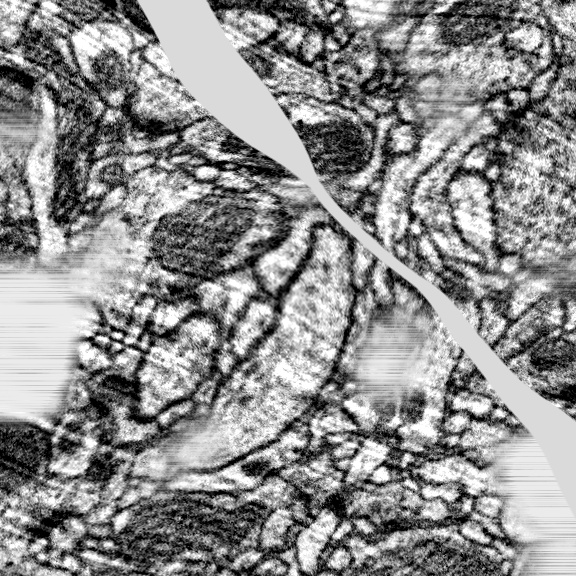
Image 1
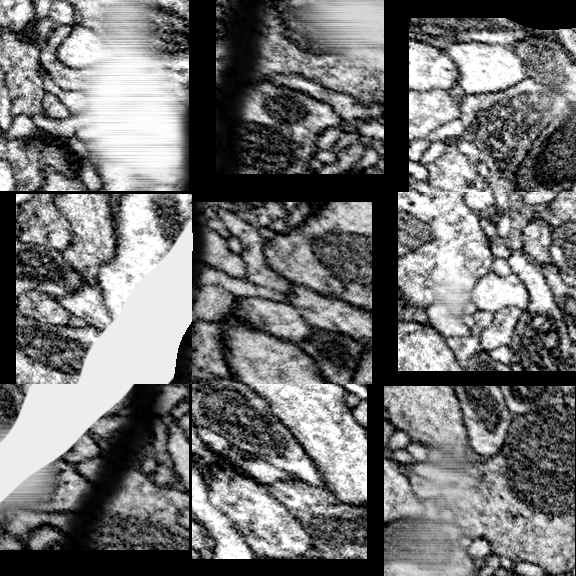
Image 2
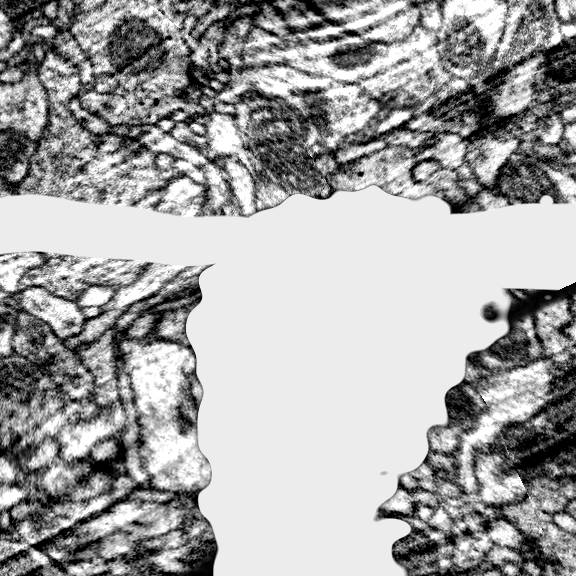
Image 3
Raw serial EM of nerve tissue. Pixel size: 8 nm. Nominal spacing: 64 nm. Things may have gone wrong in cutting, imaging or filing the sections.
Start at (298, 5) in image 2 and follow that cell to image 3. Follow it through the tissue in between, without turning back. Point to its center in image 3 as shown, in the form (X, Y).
(409, 73)

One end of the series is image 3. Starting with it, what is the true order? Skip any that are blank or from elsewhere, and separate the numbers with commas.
3, 1, 2

